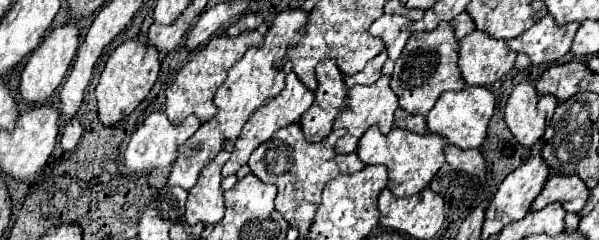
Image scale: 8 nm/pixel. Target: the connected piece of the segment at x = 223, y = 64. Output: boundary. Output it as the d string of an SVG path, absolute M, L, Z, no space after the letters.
M249 30L249 32L243 32L235 38L229 38L229 36L215 36L211 38L211 42L201 48L201 52L197 52L191 62L187 62L175 76L175 80L167 86L165 94L167 94L167 100L165 100L165 114L169 116L169 120L173 124L181 124L189 114L195 114L197 118L201 118L201 122L207 122L215 110L213 110L213 94L217 92L217 88L225 82L227 78L227 72L229 68L243 58L245 50L253 48L253 46L259 46L263 42L263 34L259 34L257 30Z

